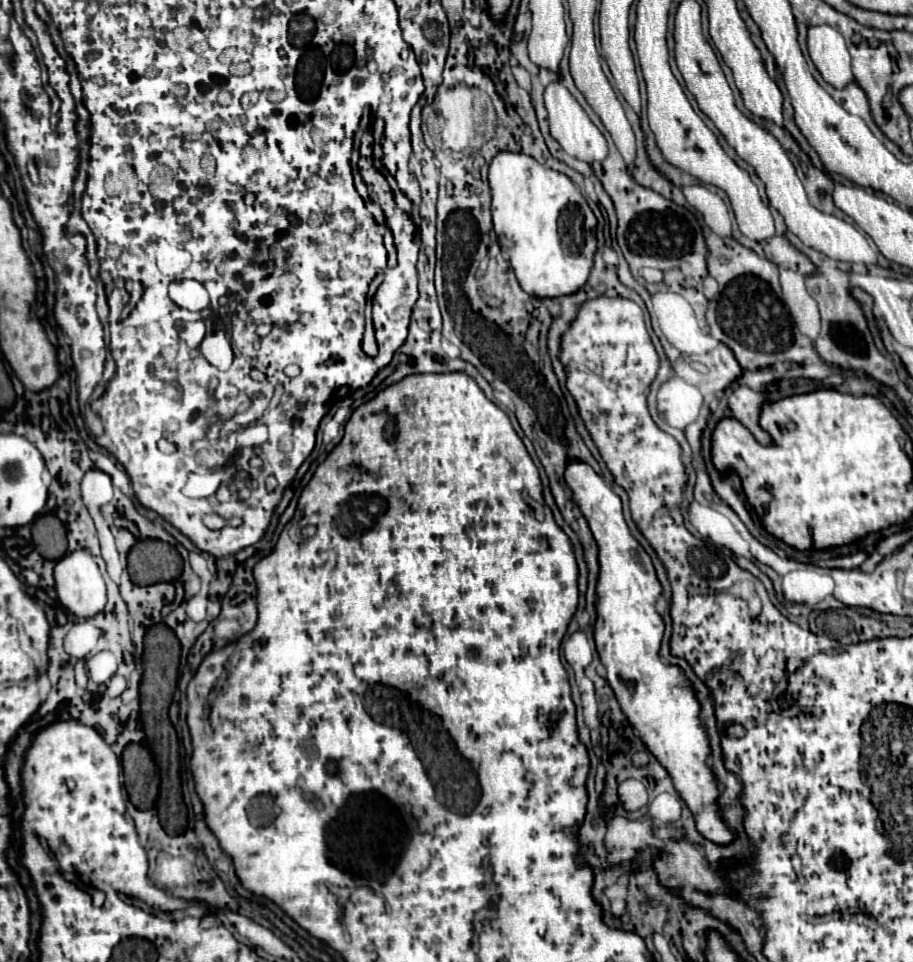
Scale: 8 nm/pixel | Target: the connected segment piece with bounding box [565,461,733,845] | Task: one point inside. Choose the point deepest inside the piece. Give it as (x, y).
(655, 697)

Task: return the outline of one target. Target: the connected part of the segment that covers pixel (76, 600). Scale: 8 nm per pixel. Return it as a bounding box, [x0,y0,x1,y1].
[55,549,107,619]

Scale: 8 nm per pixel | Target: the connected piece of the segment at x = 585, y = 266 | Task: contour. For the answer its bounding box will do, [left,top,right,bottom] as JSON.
[489,151,597,297]

